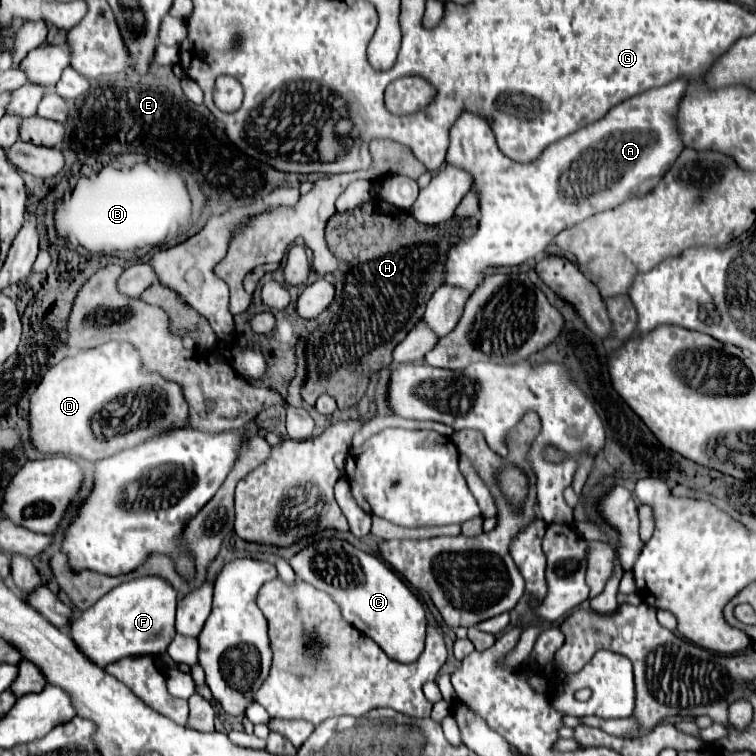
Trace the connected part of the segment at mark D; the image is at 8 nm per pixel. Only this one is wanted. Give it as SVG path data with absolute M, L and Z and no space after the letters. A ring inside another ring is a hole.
M110 341L62 359L58 365L46 371L40 385L30 397L32 443L40 453L62 453L98 461L116 455L118 451L140 445L152 437L182 429L186 423L188 407L182 387L154 371L142 371L138 349L124 341Z

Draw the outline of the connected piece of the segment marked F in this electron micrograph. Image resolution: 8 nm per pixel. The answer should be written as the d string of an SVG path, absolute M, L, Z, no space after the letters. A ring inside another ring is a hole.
M146 575L120 583L72 623L70 637L100 667L128 655L160 655L176 635L176 589L162 577Z

